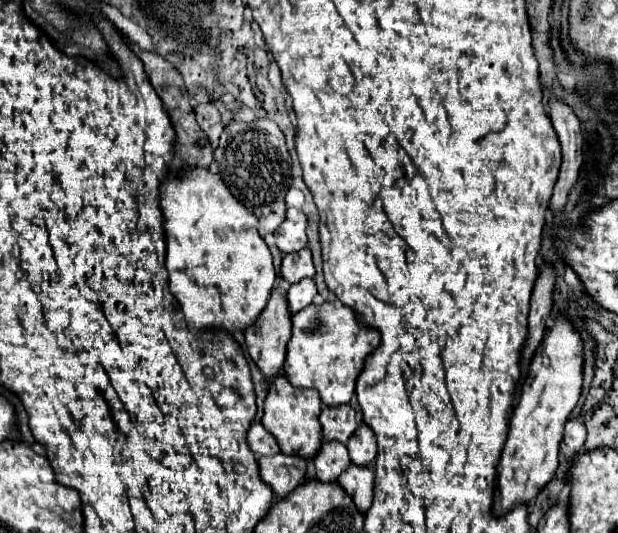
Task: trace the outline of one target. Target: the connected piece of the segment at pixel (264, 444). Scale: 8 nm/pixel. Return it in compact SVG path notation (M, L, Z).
M261 422L251 424L251 428L247 432L247 442L249 442L249 448L259 456L271 456L271 454L279 452L277 440L265 430L265 426Z

